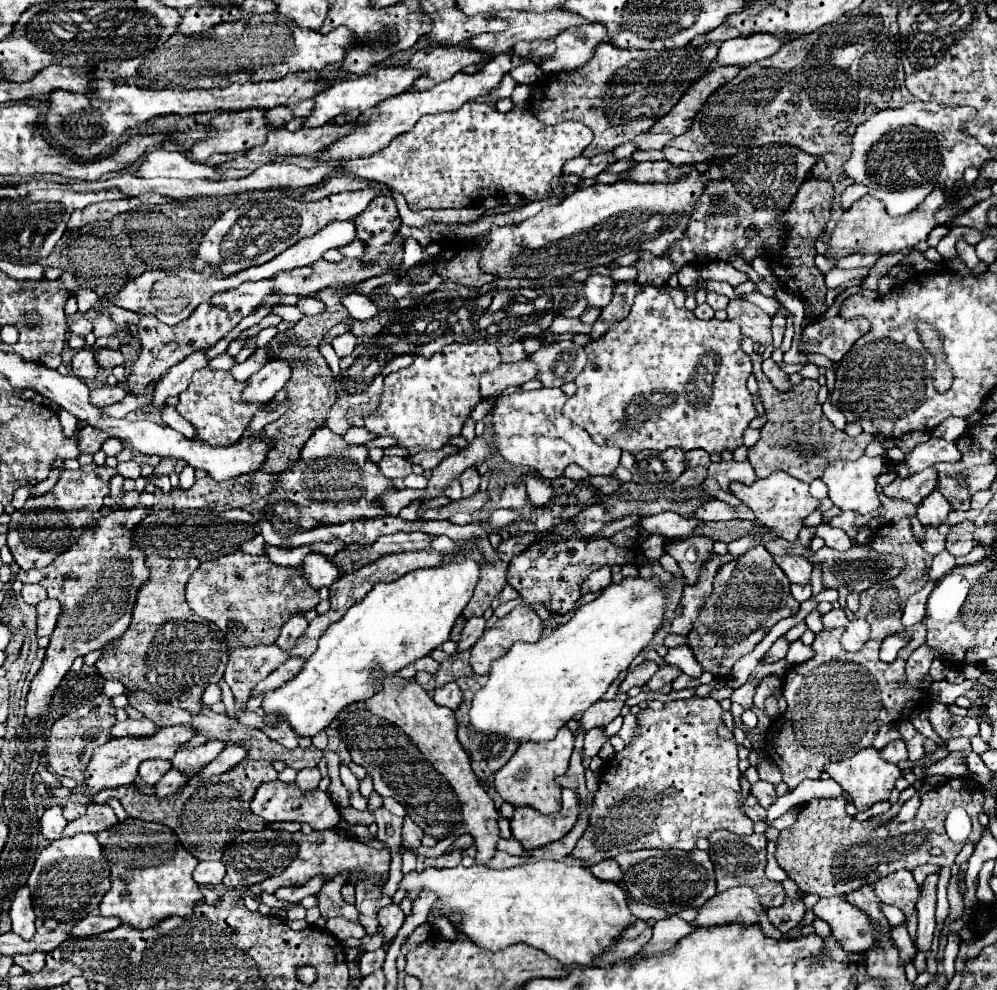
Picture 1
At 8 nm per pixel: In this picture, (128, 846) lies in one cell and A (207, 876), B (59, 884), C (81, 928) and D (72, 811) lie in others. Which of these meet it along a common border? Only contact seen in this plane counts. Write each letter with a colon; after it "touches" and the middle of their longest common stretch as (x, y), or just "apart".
A: touches (192, 873)
B: touches (109, 871)
C: touches (110, 916)
D: apart

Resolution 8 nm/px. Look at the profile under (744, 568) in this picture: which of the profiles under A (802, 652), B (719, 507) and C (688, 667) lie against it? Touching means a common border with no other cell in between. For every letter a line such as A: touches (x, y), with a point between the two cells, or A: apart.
A: apart
B: apart
C: touches (694, 658)

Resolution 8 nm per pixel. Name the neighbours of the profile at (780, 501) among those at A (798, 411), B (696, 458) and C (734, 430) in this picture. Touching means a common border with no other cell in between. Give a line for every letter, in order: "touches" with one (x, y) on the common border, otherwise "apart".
A: touches (786, 473)
B: apart
C: apart

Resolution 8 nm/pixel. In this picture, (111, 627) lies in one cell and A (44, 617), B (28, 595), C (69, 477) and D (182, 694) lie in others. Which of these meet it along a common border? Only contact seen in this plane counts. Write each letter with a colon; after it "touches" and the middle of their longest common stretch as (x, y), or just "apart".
A: touches (58, 614)
B: touches (40, 585)
C: touches (61, 553)
D: touches (134, 601)

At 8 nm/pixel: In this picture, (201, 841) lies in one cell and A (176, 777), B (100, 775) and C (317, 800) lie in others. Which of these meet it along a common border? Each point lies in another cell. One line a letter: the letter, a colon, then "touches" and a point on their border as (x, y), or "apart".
A: touches (165, 795)
B: touches (109, 787)
C: touches (260, 786)

